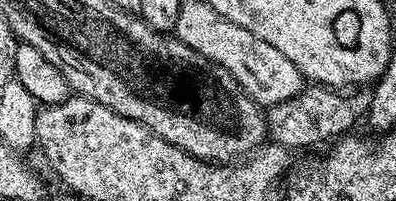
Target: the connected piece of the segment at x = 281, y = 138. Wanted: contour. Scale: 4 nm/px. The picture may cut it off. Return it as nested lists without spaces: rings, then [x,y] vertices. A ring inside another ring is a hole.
[[[308,86],[299,96],[288,98],[279,104],[269,105],[266,117],[266,131],[273,143],[282,145],[287,150],[293,148],[314,148],[317,144],[333,142],[353,133],[358,119],[370,111],[370,92],[358,90],[347,94],[325,86]],[[358,92],[358,93],[357,93]],[[354,95],[355,96],[350,96]]]

